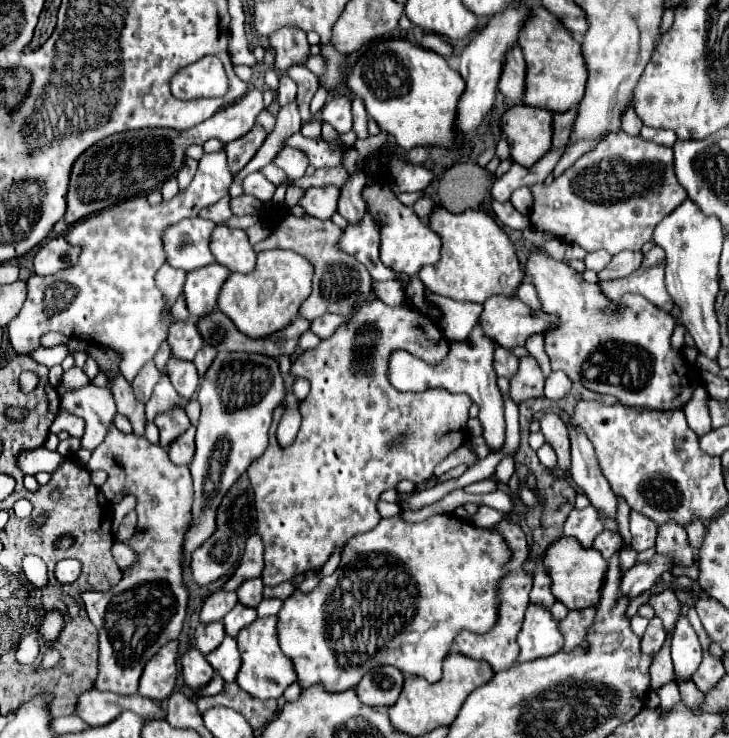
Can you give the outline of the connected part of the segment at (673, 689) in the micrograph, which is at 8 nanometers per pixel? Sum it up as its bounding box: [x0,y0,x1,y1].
[656,681,680,711]

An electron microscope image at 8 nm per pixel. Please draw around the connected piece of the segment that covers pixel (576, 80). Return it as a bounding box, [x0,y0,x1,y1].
[519,7,587,113]

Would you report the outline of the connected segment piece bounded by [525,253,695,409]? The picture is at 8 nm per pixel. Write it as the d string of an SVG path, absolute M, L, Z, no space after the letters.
M543 253L529 255L525 273L533 277L543 311L557 317L545 333L545 353L551 359L553 371L565 371L573 383L581 383L601 395L613 395L627 407L683 409L687 405L689 369L695 367L683 357L681 351L671 347L671 335L677 325L677 319L671 313L657 309L641 295L627 295L619 303L613 303L605 297L597 283L587 283L581 273L571 269L565 261L549 259Z

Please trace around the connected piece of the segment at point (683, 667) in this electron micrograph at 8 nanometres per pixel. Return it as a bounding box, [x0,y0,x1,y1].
[671,615,703,679]

